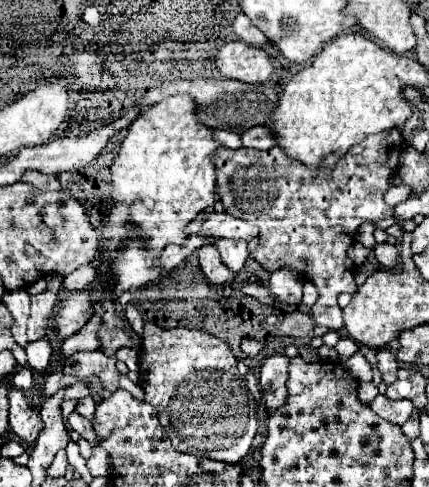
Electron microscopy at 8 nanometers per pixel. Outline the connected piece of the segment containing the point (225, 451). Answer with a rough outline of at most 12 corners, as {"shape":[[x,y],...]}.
{"shape":[[144,322],[146,402],[180,452],[238,464],[256,400],[216,336]]}

